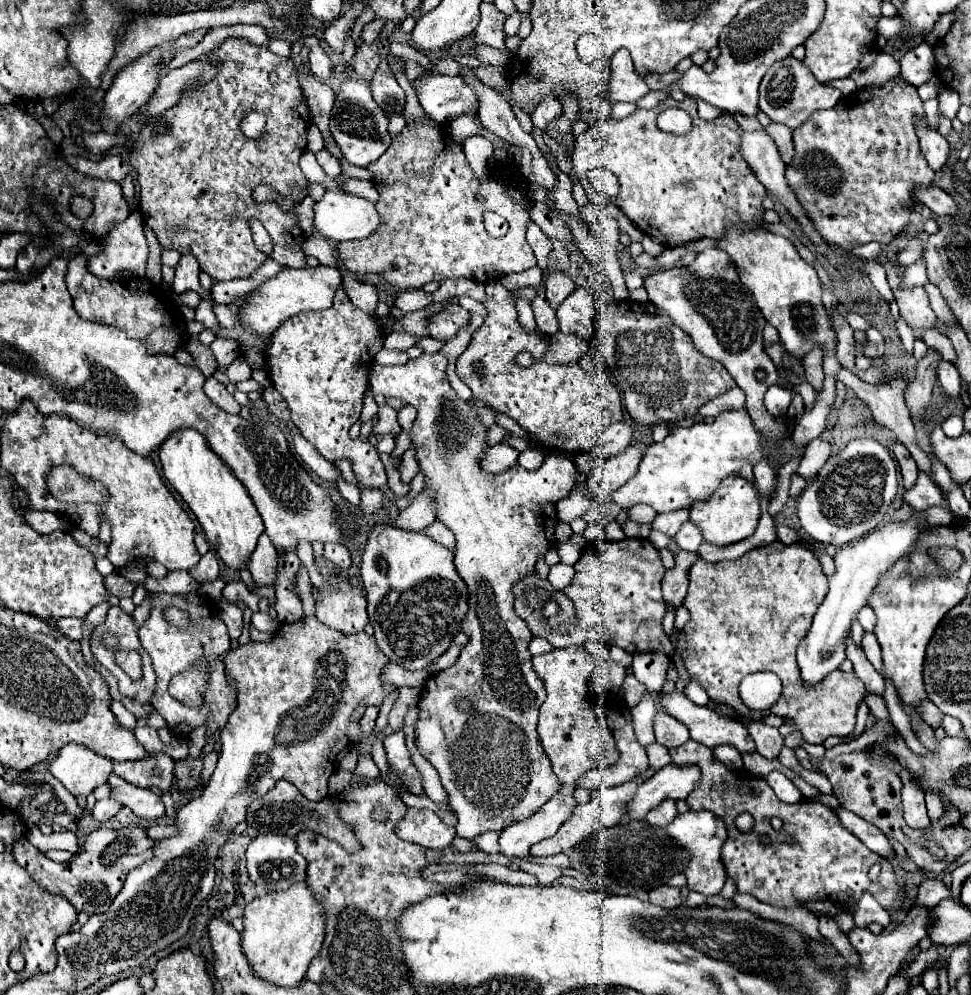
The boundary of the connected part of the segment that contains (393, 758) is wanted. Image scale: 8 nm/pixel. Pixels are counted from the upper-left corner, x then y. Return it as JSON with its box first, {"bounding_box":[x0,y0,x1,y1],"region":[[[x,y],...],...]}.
{"bounding_box":[384,732,424,794],"region":[[[394,732],[390,736],[386,736],[384,740],[384,748],[386,748],[386,756],[388,756],[388,766],[392,772],[396,772],[410,788],[412,794],[424,794],[422,788],[422,778],[420,772],[416,772],[414,764],[410,762],[410,752],[404,744],[404,732]]]}

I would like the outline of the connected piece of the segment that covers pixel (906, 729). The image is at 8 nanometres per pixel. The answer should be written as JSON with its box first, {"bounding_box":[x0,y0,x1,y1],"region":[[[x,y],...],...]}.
{"bounding_box":[884,678,928,756],"region":[[[886,678],[886,692],[884,692],[884,700],[886,700],[886,706],[888,706],[888,712],[890,712],[890,722],[894,724],[894,728],[902,734],[902,738],[906,740],[908,748],[914,752],[914,754],[922,754],[926,756],[928,750],[922,746],[922,742],[916,738],[914,730],[912,730],[912,724],[910,724],[910,718],[908,714],[904,712],[900,700],[898,700],[898,694],[896,694],[896,688],[894,684]]]}

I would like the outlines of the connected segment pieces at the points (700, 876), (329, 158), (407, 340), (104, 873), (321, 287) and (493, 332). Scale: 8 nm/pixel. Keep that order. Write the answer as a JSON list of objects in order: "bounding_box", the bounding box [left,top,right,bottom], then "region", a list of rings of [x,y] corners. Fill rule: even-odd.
[{"bounding_box":[666,810,728,896],"region":[[[688,810],[684,814],[678,814],[676,820],[666,830],[680,846],[688,848],[688,852],[692,854],[692,860],[686,864],[686,870],[684,870],[690,890],[700,892],[704,896],[720,894],[720,890],[724,886],[724,878],[726,878],[724,864],[720,862],[720,848],[728,838],[728,830],[726,830],[726,824],[722,822],[722,818],[718,818],[710,810],[698,810],[698,812]]]},{"bounding_box":[316,150,340,178],"region":[[[328,150],[316,152],[316,158],[318,158],[318,164],[324,168],[324,172],[326,172],[330,178],[336,178],[336,176],[340,174],[340,162],[338,162]]]},{"bounding_box":[384,332,418,350],"region":[[[392,332],[392,334],[388,334],[386,338],[384,338],[384,346],[386,348],[394,348],[394,350],[408,350],[408,348],[412,348],[412,346],[416,346],[418,344],[418,338],[416,336],[412,336],[412,334],[408,334],[408,332]]]},{"bounding_box":[14,826,154,914],"region":[[[122,826],[122,828],[94,830],[82,844],[82,850],[78,854],[74,854],[72,860],[66,864],[48,860],[38,848],[34,848],[28,842],[28,838],[22,838],[16,842],[14,856],[16,856],[16,862],[22,868],[26,868],[26,872],[30,876],[34,876],[36,882],[42,884],[44,890],[66,896],[78,912],[96,914],[96,912],[108,910],[108,906],[112,904],[112,900],[116,898],[116,894],[120,892],[120,888],[124,884],[124,876],[132,868],[144,864],[144,860],[152,858],[152,844],[154,844],[154,840],[146,838],[144,828]]]},{"bounding_box":[238,264,342,334],"region":[[[318,264],[316,268],[298,268],[298,270],[286,268],[284,272],[266,280],[264,284],[260,284],[260,288],[250,292],[242,300],[242,310],[238,316],[256,334],[272,334],[280,326],[280,322],[286,320],[288,316],[294,316],[294,314],[304,312],[304,310],[328,308],[330,300],[334,298],[334,292],[340,288],[340,284],[342,284],[340,270],[332,268],[332,266]]]},{"bounding_box":[456,280,622,456],"region":[[[498,280],[486,284],[484,306],[488,308],[488,316],[472,334],[470,346],[456,362],[458,378],[472,390],[476,398],[514,418],[536,438],[536,444],[544,446],[546,452],[590,456],[586,450],[602,444],[606,428],[622,418],[622,404],[616,386],[602,370],[584,372],[578,364],[560,366],[542,362],[540,358],[548,350],[548,338],[544,338],[546,334],[530,334],[518,324],[518,312],[510,300],[510,292]],[[520,352],[532,354],[536,364],[530,368],[518,366],[516,356]]]}]

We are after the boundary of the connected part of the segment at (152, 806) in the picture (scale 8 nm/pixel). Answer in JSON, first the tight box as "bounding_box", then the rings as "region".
{"bounding_box":[108,774,164,820],"region":[[[110,774],[108,782],[112,786],[112,798],[116,798],[124,806],[128,806],[136,816],[146,818],[146,820],[156,820],[156,818],[164,816],[164,804],[160,800],[160,796],[156,796],[154,792],[140,790],[116,774]]]}

